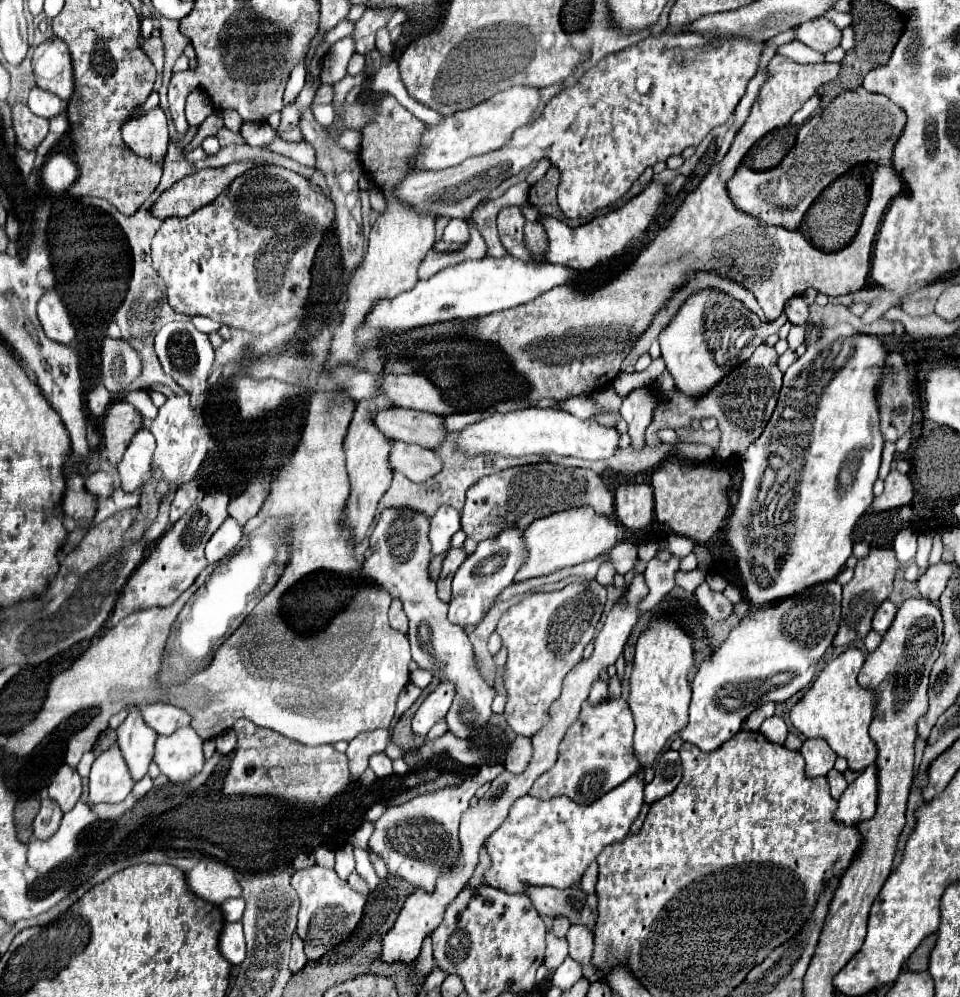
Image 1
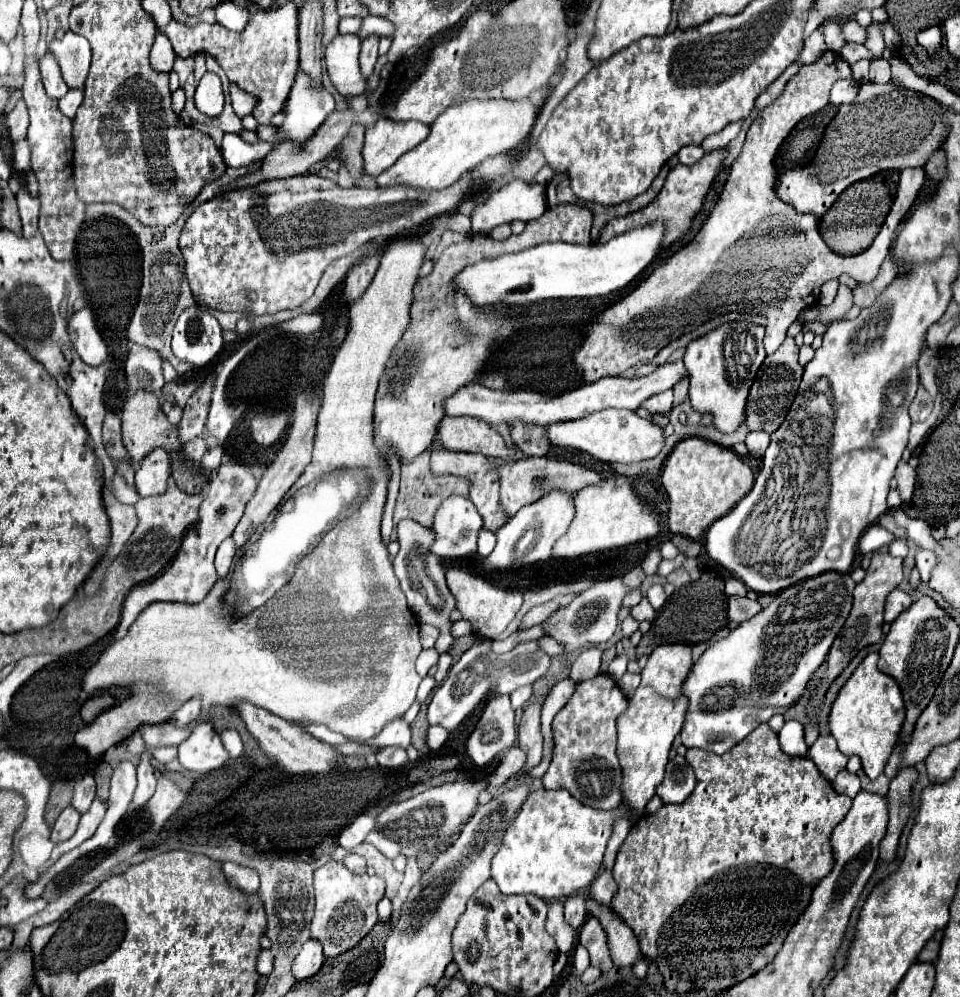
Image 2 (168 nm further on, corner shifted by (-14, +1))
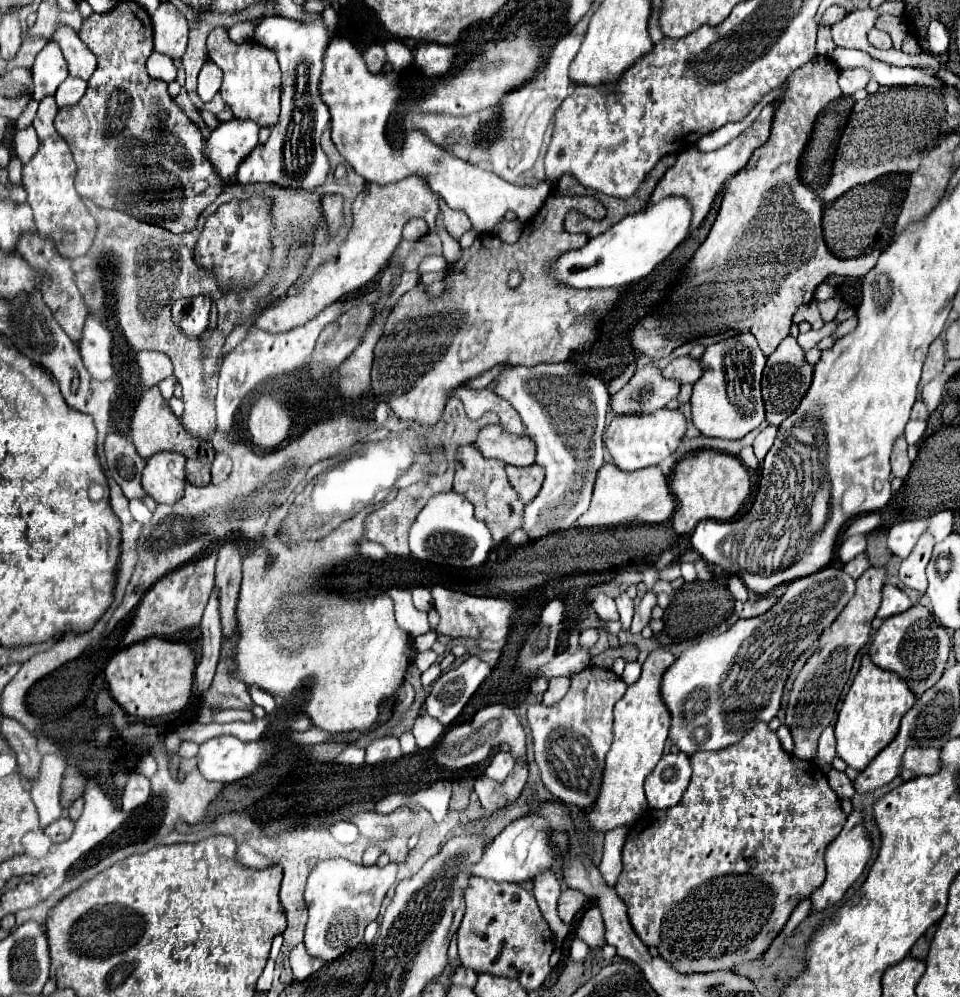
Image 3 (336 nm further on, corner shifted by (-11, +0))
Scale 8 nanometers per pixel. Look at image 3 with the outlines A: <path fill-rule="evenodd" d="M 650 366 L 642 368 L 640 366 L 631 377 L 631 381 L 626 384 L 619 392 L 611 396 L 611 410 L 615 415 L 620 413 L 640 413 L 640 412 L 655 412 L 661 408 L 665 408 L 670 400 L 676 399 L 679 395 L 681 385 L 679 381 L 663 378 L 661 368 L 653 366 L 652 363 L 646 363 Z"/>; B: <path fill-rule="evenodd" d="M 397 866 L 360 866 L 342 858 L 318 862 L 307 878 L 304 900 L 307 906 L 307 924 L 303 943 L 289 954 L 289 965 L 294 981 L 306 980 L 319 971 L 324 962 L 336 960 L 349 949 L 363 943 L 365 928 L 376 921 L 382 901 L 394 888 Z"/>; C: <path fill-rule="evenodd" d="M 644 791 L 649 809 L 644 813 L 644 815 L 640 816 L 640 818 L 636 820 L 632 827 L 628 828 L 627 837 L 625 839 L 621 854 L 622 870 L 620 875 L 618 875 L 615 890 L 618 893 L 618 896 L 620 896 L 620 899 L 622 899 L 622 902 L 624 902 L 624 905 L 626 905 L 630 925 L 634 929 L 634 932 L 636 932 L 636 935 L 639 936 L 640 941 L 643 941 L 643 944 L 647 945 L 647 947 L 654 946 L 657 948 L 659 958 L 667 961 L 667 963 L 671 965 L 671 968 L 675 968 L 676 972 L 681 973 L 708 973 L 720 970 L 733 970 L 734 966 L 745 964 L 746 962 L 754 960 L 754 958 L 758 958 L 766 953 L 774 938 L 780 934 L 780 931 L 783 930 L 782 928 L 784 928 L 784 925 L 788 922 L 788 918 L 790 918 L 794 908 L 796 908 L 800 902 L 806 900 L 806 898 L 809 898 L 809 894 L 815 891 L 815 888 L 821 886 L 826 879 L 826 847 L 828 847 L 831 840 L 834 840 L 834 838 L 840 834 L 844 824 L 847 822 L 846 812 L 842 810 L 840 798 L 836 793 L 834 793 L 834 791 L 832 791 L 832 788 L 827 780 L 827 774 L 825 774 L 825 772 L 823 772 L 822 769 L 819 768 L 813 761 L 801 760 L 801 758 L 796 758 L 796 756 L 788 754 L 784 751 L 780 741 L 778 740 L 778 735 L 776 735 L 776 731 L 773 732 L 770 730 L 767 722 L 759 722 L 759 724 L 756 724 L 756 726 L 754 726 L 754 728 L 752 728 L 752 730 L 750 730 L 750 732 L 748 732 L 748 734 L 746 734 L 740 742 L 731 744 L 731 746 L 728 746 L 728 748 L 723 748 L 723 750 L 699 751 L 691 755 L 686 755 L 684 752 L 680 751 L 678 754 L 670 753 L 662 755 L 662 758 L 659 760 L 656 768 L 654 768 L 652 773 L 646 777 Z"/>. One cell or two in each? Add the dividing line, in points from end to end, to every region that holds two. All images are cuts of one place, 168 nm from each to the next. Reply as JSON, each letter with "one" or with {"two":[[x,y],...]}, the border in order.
{"A":"one","B":{"two":[[303,942],[305,949],[311,955],[320,957],[324,961]]},"C":{"two":[[689,755],[688,761],[692,772],[687,788],[679,802],[662,809],[649,809]]}}

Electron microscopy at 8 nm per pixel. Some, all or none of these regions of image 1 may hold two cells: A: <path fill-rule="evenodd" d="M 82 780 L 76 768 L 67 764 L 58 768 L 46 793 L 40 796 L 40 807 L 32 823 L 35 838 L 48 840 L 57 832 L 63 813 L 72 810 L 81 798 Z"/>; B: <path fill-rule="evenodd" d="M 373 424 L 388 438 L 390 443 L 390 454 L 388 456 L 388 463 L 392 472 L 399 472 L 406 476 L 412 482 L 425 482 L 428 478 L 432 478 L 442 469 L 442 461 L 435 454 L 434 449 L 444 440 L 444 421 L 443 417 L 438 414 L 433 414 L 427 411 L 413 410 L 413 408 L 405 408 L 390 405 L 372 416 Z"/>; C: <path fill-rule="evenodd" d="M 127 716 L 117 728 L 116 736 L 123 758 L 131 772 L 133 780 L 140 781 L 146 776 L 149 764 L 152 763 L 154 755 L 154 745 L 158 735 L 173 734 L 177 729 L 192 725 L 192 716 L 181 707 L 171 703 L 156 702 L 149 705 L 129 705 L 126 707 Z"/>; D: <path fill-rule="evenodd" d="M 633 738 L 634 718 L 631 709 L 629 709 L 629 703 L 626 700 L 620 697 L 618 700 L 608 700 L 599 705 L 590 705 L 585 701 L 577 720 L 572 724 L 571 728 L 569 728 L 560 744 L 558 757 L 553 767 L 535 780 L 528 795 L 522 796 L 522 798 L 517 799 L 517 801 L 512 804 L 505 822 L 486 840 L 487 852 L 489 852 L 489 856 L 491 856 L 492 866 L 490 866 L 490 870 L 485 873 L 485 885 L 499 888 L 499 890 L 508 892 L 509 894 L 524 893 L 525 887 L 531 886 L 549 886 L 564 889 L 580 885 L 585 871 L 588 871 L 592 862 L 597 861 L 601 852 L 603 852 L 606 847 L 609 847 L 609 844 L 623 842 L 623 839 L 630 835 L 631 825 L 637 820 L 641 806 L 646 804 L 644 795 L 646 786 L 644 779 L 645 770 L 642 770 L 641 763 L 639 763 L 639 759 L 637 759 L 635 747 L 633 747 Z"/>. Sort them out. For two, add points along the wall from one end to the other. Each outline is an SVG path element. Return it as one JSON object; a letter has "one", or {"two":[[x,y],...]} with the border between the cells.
{"A":{"two":[[45,793],[56,803],[64,812]]},"B":{"two":[[391,442],[393,440],[401,440],[433,449]]},"C":{"two":[[141,706],[139,709],[144,721],[157,735]]},"D":{"two":[[641,770],[588,803],[576,803],[566,795],[550,798],[528,795]]}}

